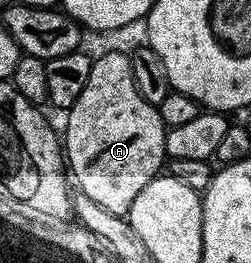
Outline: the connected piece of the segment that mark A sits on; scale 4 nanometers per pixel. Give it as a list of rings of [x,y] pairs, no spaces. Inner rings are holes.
[[[110,50],[95,57],[90,63],[84,92],[76,96],[64,118],[64,162],[72,175],[73,185],[88,196],[88,200],[96,200],[100,208],[113,214],[129,215],[132,200],[140,196],[144,184],[159,177],[168,158],[168,127],[160,120],[157,106],[148,104],[148,100],[140,96],[140,88],[136,88],[132,76],[130,54]]]

